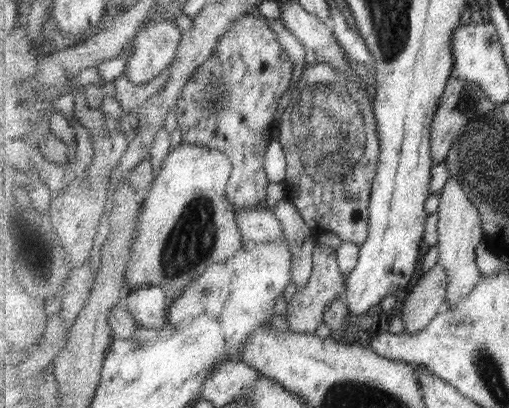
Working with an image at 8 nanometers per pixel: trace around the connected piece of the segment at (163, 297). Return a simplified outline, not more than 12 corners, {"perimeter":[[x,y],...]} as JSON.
{"perimeter":[[131,290],[124,302],[144,328],[168,326],[168,292]]}

